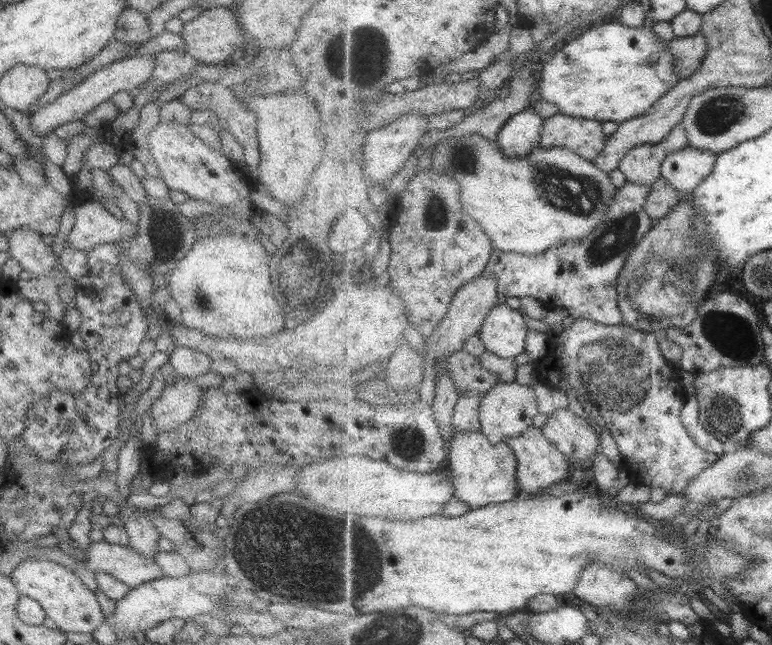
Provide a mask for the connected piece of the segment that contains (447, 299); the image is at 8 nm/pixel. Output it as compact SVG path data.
M432 165L429 170L418 170L413 175L406 190L399 196L399 202L402 211L398 213L394 229L388 236L388 252L384 255L381 268L398 295L406 302L406 313L414 326L416 337L427 340L437 331L442 319L447 317L455 293L486 270L495 248L491 237L483 232L481 225L462 209L461 187L457 181L446 172L437 172Z

